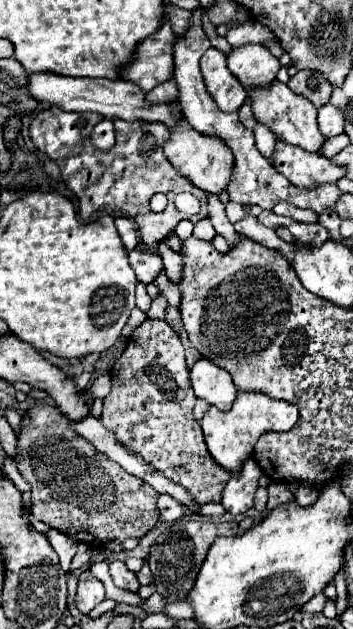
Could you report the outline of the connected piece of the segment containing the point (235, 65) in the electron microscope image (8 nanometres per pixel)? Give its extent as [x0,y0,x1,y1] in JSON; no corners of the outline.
[226,44,280,89]

